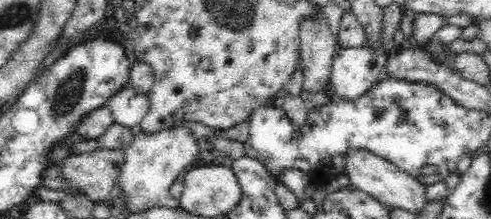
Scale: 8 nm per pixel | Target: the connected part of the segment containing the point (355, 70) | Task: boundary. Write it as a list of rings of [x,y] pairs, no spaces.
[[[365,46],[357,49],[338,48],[331,72],[330,92],[341,100],[355,102],[379,83],[388,56]]]

